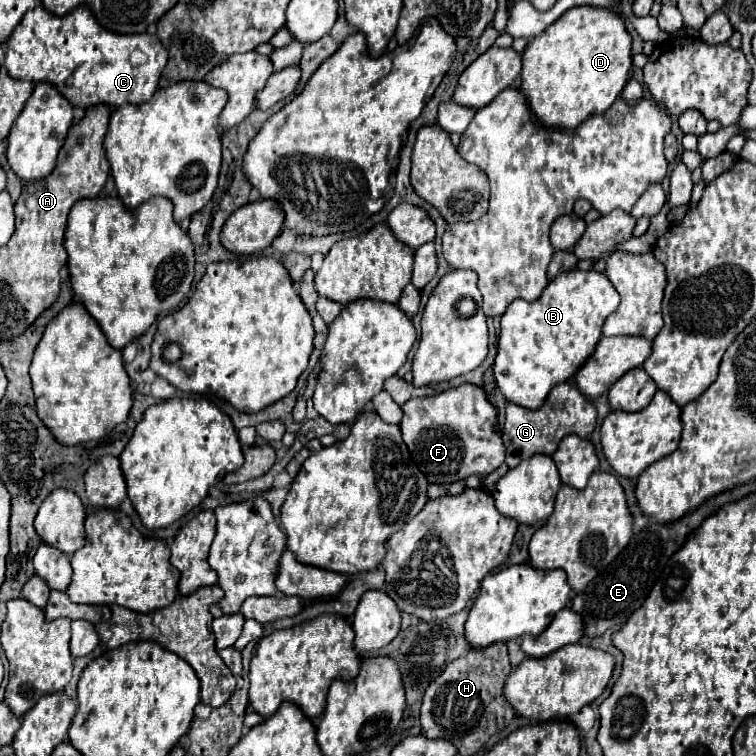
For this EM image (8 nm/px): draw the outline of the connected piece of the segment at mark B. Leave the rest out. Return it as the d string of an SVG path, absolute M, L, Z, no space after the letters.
M573 269L563 275L557 275L555 279L549 281L547 289L537 301L523 301L517 299L513 301L505 315L501 317L501 335L499 335L499 345L497 345L497 357L495 357L495 381L505 395L507 401L525 407L525 409L539 409L543 407L549 391L575 377L579 367L593 355L599 339L601 339L601 327L605 319L617 309L619 305L619 293L611 285L611 281L593 269L581 271Z

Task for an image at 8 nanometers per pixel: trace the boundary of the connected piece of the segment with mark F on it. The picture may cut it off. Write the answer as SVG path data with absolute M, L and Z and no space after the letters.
M461 385L455 389L447 389L433 397L417 397L407 401L403 407L403 419L399 423L405 445L411 451L413 461L423 471L429 483L455 483L467 479L469 475L485 477L495 471L505 461L505 447L501 435L495 431L497 409L489 403L485 391L477 385Z

